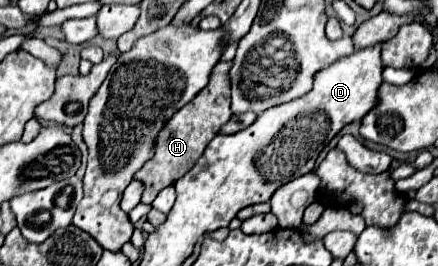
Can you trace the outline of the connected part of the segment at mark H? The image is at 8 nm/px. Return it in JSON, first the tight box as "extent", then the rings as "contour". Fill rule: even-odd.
{"extent":[133,62,233,204],"contour":[[[219,62],[213,68],[209,84],[201,90],[201,94],[197,94],[197,98],[189,102],[189,106],[183,106],[177,114],[173,114],[173,118],[165,122],[161,134],[157,134],[157,146],[155,146],[153,158],[149,158],[149,162],[145,162],[145,166],[133,176],[133,180],[143,182],[145,186],[141,196],[143,204],[151,204],[159,190],[175,184],[189,170],[189,166],[193,166],[199,160],[199,156],[205,150],[205,144],[213,140],[219,134],[221,126],[227,124],[229,118],[233,116],[231,102],[229,102],[229,66],[231,64],[233,62]]]}

